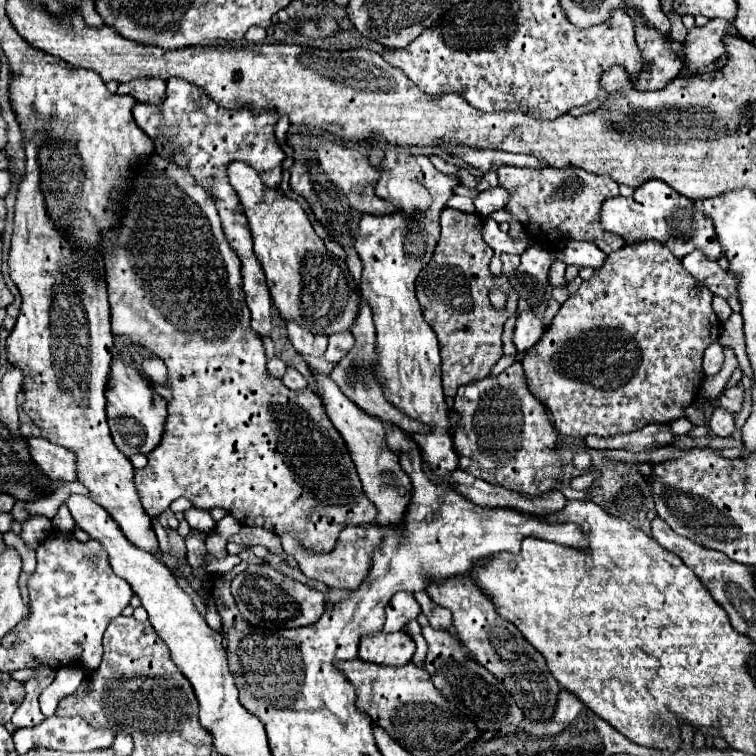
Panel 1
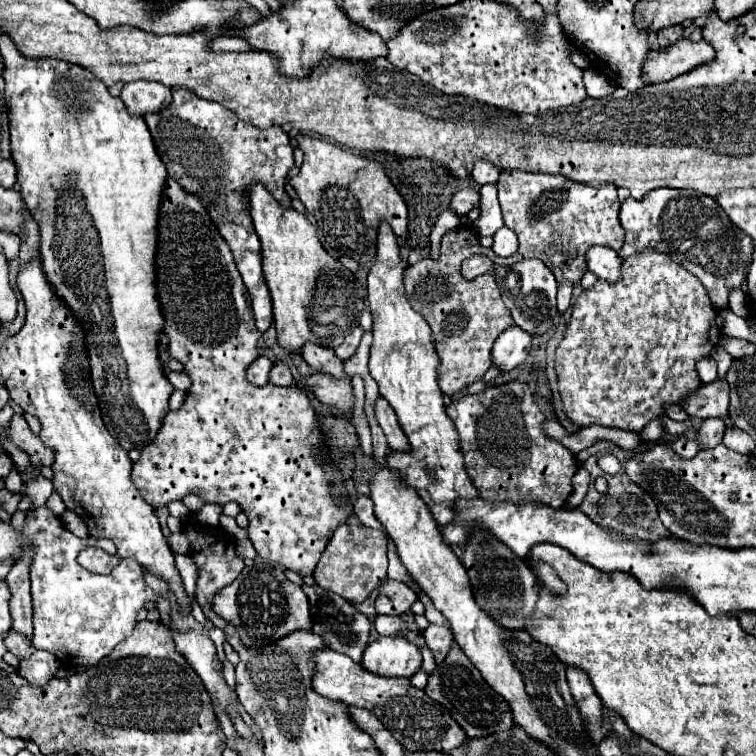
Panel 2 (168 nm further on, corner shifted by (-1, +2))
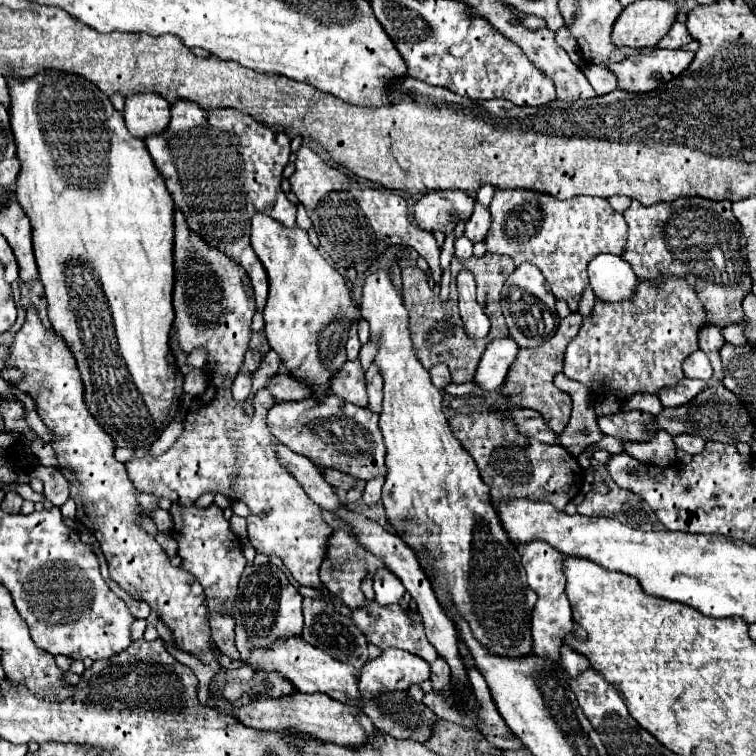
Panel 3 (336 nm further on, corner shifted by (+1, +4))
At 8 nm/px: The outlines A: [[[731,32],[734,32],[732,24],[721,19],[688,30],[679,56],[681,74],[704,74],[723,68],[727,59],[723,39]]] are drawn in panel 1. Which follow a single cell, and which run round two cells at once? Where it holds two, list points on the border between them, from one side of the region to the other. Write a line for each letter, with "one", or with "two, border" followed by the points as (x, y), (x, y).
A: one

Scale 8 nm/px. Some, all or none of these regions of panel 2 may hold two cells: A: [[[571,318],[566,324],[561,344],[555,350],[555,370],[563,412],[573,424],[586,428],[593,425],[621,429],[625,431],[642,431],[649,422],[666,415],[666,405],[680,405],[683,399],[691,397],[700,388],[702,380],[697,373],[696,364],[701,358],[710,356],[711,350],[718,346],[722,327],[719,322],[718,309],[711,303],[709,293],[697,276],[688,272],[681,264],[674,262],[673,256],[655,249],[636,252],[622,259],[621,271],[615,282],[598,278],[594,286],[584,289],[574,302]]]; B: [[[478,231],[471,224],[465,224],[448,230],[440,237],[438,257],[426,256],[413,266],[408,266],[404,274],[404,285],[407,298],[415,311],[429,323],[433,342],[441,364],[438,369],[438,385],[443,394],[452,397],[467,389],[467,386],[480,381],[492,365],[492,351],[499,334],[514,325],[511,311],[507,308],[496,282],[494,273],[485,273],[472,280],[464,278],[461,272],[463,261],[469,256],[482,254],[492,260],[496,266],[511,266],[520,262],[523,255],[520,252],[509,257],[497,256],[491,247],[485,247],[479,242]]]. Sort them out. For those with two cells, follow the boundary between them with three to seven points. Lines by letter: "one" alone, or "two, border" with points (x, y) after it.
A: one
B: one

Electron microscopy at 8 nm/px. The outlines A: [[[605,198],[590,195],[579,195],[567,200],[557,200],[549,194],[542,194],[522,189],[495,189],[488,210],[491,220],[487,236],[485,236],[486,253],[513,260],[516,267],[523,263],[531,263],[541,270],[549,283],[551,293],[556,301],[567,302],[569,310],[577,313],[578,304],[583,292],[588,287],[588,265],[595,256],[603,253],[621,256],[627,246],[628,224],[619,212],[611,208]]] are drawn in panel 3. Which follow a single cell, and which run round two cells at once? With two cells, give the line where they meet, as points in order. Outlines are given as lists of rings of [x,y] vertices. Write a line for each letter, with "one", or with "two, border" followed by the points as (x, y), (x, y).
A: one

